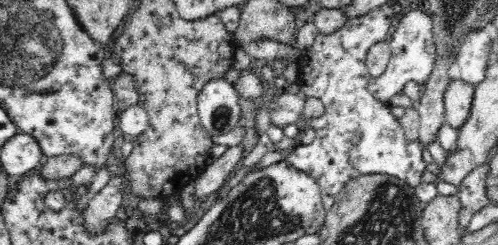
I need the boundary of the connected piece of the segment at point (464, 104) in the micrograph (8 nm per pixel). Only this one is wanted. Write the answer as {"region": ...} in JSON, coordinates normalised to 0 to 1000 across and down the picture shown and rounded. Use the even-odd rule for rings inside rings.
{"region":[[[904,327],[892,367],[894,498],[920,522],[940,473],[952,400],[952,347],[932,327]]]}

